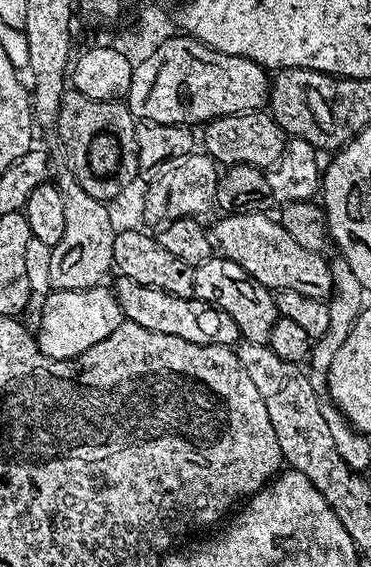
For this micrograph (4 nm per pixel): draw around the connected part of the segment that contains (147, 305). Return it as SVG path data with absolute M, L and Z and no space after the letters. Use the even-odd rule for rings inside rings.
M119 278L118 284L113 284L112 290L123 316L129 322L140 325L152 333L164 333L172 337L184 337L184 341L192 341L200 345L220 345L221 347L234 347L239 342L238 326L224 309L214 307L211 303L197 297L185 299L176 297L167 291L155 287L140 285L140 281Z

